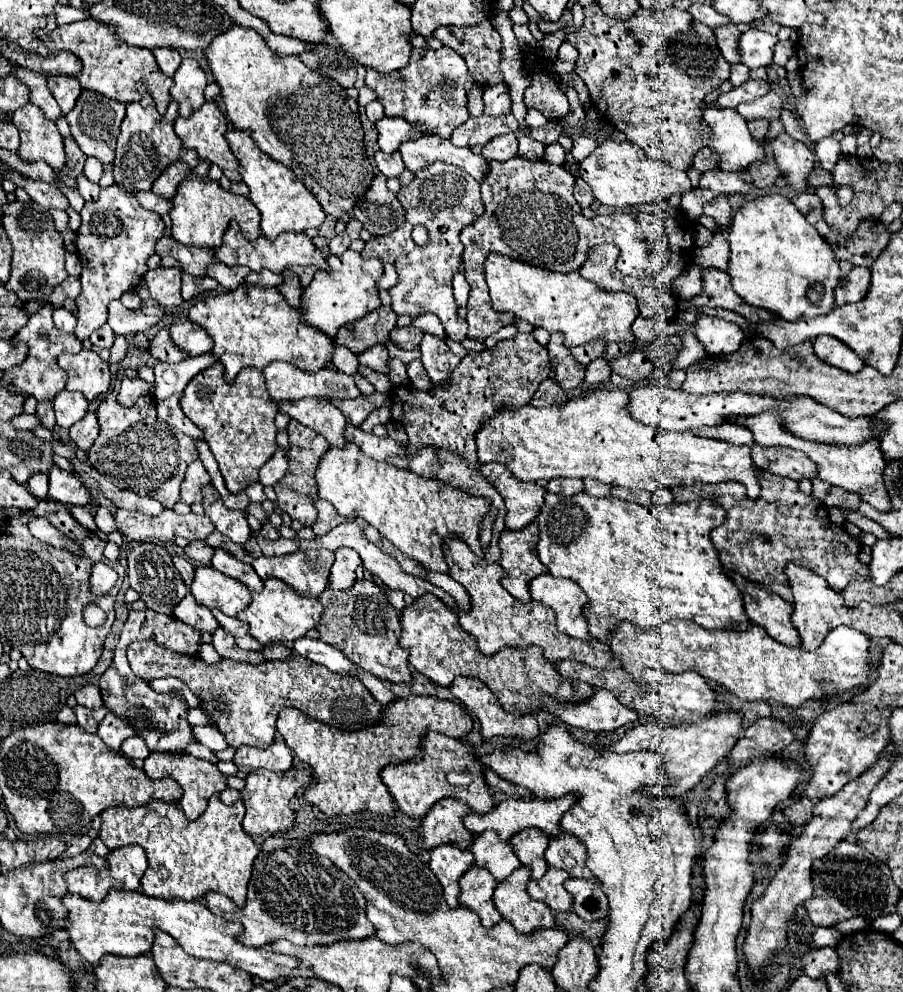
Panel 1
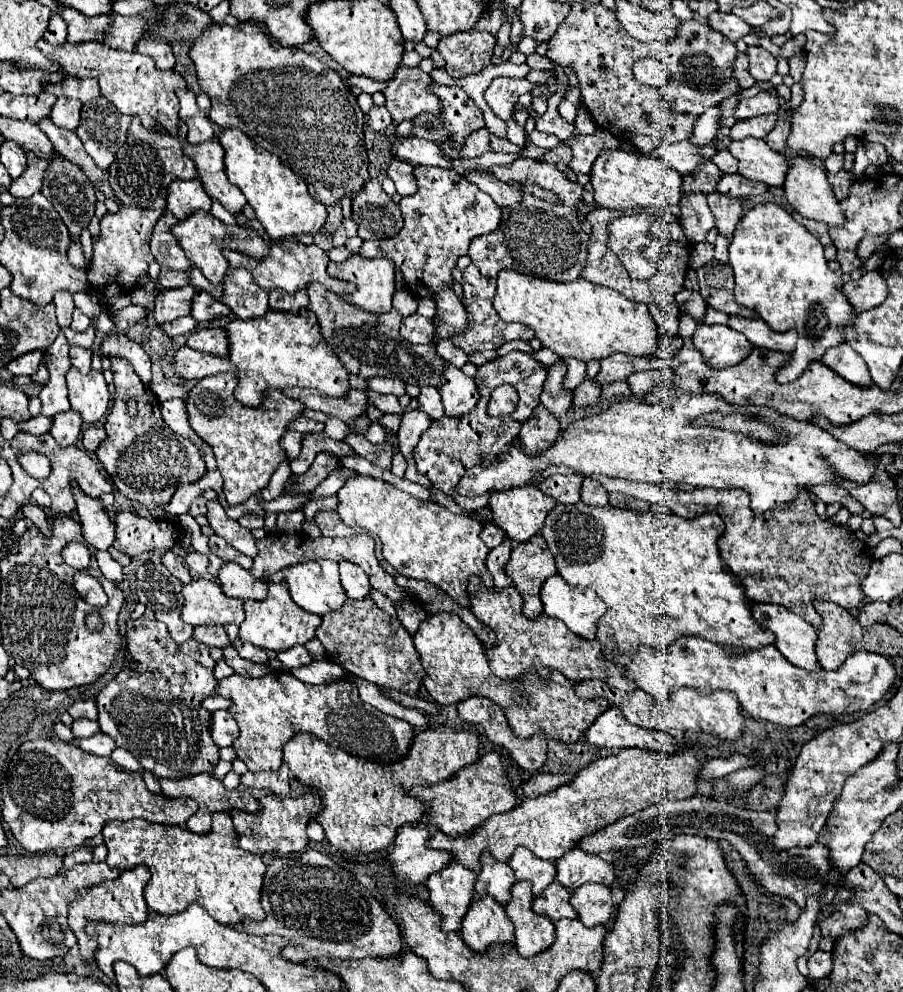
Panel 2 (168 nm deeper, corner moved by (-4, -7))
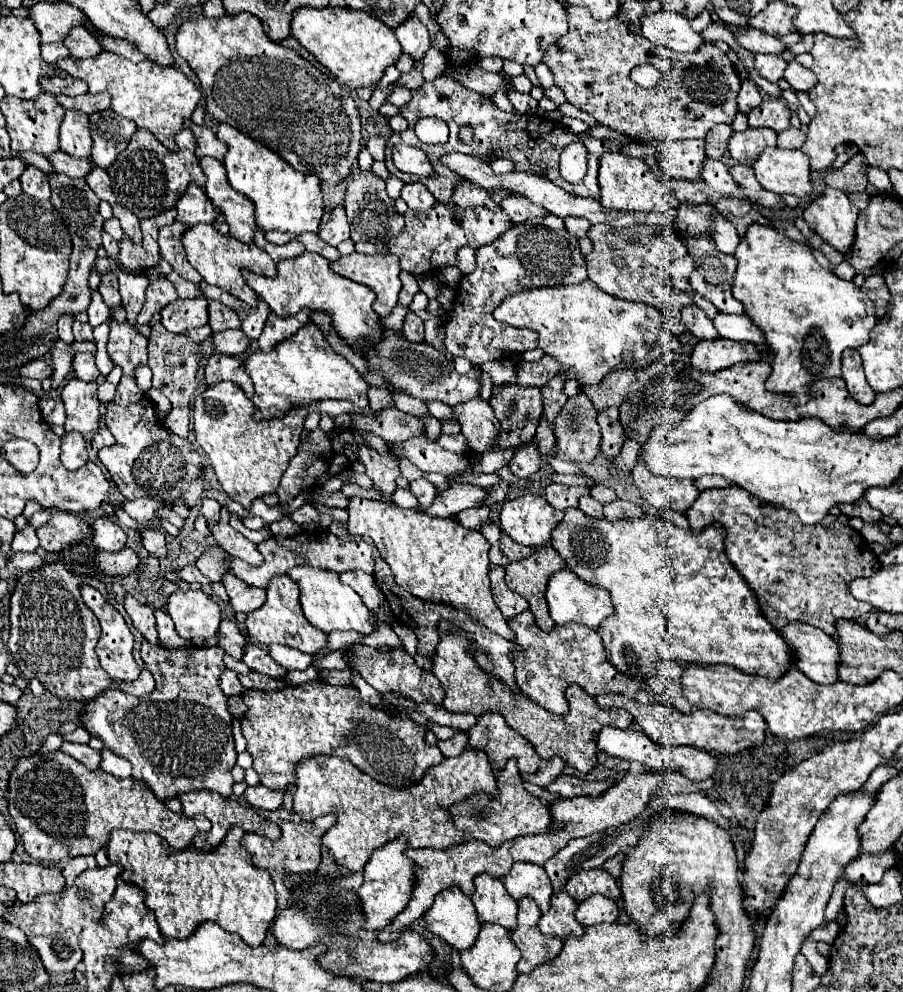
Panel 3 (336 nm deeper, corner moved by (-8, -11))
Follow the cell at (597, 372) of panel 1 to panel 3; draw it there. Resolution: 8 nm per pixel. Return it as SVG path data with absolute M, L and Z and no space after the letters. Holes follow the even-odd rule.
M582 391L574 397L568 397L554 419L556 447L564 459L580 463L598 457L602 435L596 417L598 411Z

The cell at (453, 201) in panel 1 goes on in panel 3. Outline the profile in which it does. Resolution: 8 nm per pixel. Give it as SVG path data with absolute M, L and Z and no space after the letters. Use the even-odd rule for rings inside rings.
M460 183L456 191L452 193L454 209L444 207L442 203L436 203L432 211L426 215L420 215L418 211L408 211L404 215L406 227L400 231L398 237L390 239L384 245L374 245L374 243L356 243L358 253L392 253L400 257L400 267L402 271L408 271L412 275L430 275L430 271L444 269L446 265L456 263L456 251L464 245L470 245L472 249L478 249L482 245L492 243L498 239L506 229L512 229L514 223L504 215L502 207L496 205L490 195L482 189L476 187L474 183Z

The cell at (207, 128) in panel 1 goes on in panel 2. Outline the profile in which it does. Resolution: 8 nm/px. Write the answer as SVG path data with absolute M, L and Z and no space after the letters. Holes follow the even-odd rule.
M214 137L208 143L184 145L184 155L196 163L198 179L204 183L204 189L212 199L218 199L230 213L242 211L246 205L246 197L236 185L232 185L224 173L224 149Z

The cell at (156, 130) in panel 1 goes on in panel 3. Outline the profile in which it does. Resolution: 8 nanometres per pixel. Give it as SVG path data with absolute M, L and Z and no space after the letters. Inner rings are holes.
M136 131L128 143L128 147L116 157L116 161L106 169L112 177L112 189L122 207L132 211L138 219L156 217L180 199L186 191L188 183L196 183L198 187L204 185L204 173L200 169L198 159L188 163L182 153L168 151L150 131Z

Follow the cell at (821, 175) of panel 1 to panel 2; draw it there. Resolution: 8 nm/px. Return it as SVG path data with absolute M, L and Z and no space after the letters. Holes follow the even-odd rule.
M840 171L840 173L836 173L836 175L828 175L828 181L830 181L830 185L832 185L832 191L834 191L836 199L842 201L842 199L848 195L848 189L850 189L854 177L852 177L850 173Z

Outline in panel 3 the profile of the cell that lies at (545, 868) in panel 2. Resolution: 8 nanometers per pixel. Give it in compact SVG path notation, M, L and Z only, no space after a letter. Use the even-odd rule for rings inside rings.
M514 863L510 873L504 877L504 887L514 901L532 897L542 913L548 911L550 897L554 893L546 871L540 865L530 863Z

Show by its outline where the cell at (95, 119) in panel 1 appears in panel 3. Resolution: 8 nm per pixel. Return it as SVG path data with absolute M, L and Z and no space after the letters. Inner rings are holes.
M108 109L90 117L90 131L94 139L90 159L98 167L106 169L112 165L116 155L126 147L128 139L136 131L136 125Z

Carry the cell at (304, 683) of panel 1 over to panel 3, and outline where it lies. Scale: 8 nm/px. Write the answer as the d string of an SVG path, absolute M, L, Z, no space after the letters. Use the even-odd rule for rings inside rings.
M310 681L300 687L284 687L284 691L246 691L244 697L250 707L242 721L242 733L248 741L248 753L254 759L254 771L260 775L260 783L272 791L288 791L296 783L296 765L300 759L310 759L316 755L338 755L352 761L354 767L368 773L378 783L388 787L404 789L416 785L430 767L442 763L444 755L434 745L424 743L426 727L414 723L408 717L388 713L384 709L372 707L362 701L356 687L334 687L320 681Z

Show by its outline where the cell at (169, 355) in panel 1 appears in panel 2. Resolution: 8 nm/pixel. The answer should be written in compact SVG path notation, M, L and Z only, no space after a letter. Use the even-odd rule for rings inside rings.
M186 345L174 353L172 369L174 369L174 375L180 379L204 379L204 377L216 375L216 373L234 373L236 375L236 367L232 367L232 363L228 363L228 359L212 357L208 353L194 351Z

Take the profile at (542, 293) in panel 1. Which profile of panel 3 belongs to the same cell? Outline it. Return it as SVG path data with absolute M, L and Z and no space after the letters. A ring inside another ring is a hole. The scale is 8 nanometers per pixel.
M584 281L580 285L560 285L560 287L544 287L544 289L532 289L532 291L520 291L508 299L504 299L496 311L494 317L502 323L508 323L512 327L528 327L540 335L540 349L544 349L546 355L554 357L560 363L558 375L566 379L576 379L580 385L598 385L606 375L614 371L614 367L644 367L656 363L662 355L676 351L680 347L678 337L674 337L670 331L662 327L662 315L646 305L646 303L634 303L634 301L622 301L616 297L610 297L608 293L600 291L592 281Z

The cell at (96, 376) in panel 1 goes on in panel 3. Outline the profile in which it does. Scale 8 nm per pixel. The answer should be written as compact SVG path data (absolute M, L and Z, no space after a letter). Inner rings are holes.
M70 379L62 391L62 403L66 409L64 429L78 431L82 435L96 433L100 427L100 403L96 397L98 383L84 383L80 379Z

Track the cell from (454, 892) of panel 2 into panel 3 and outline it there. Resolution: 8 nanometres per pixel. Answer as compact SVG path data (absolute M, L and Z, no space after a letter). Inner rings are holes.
M448 887L436 895L432 907L424 913L424 921L432 935L440 937L456 951L472 947L480 931L476 909L470 897L458 887Z

